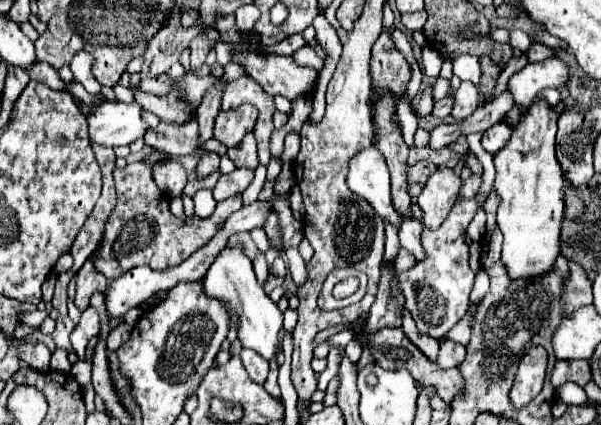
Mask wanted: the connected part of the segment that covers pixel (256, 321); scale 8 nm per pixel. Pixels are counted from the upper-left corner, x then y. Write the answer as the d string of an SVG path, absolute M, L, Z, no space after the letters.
M226 245L214 263L210 265L206 277L204 277L204 293L212 299L222 301L230 311L234 311L240 319L238 339L242 347L254 349L264 359L270 359L278 347L278 331L282 327L282 311L276 307L276 303L264 293L264 289L258 285L252 261L246 257L244 247L238 245Z

